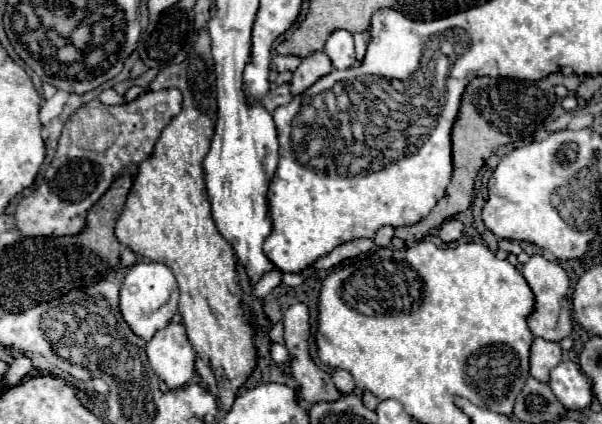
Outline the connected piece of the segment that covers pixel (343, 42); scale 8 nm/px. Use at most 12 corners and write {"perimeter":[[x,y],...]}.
{"perimeter":[[334,30],[324,52],[336,70],[356,64],[348,30]]}

